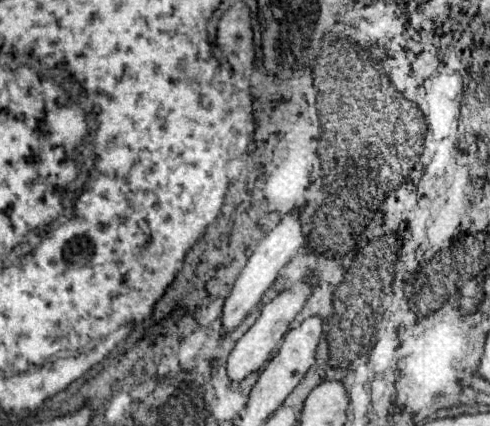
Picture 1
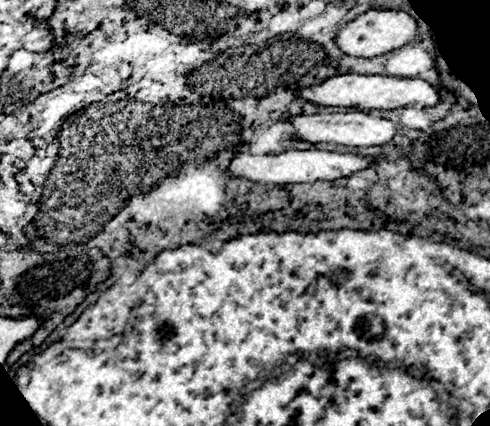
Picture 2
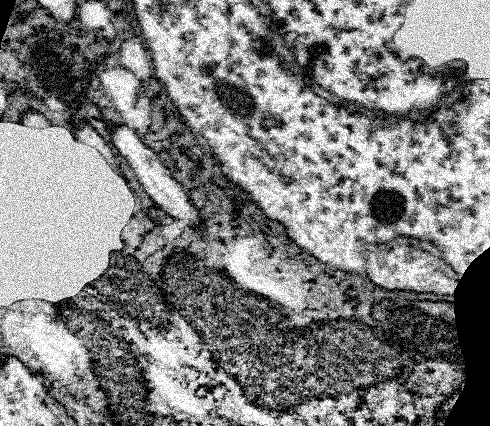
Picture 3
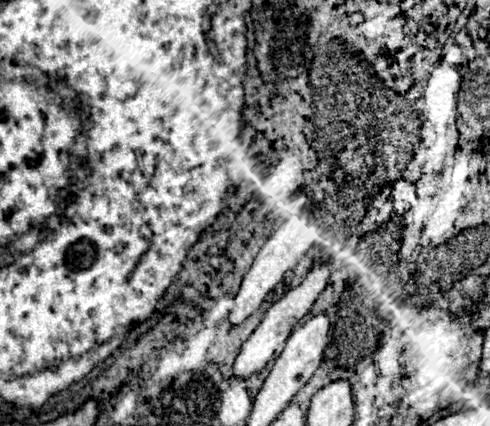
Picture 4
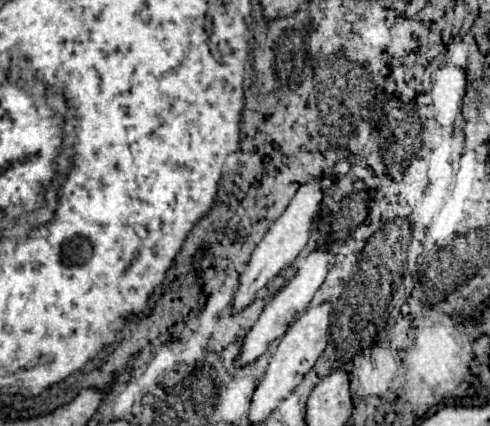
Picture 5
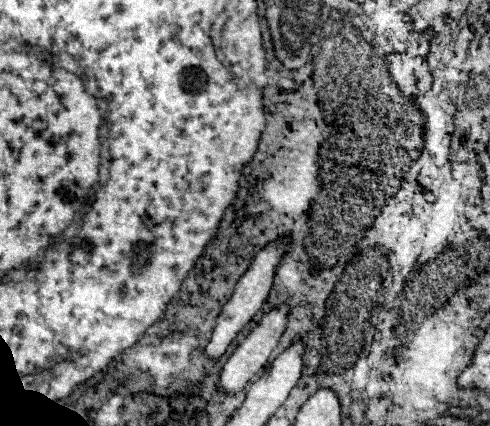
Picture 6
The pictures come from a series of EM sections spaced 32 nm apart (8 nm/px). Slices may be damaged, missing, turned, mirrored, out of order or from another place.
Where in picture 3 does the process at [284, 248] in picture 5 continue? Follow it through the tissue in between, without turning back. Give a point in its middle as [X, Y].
[165, 192]

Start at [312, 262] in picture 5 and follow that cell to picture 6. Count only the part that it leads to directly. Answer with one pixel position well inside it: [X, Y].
[250, 357]

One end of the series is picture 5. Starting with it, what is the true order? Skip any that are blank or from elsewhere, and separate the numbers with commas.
5, 4, 1, 2, 6, 3

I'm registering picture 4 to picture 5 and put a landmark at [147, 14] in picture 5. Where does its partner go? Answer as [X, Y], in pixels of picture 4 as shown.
[143, 11]

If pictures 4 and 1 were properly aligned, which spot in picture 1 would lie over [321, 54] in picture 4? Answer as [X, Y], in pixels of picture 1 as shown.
[325, 58]

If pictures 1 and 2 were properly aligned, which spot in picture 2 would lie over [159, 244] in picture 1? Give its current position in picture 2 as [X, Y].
[319, 266]

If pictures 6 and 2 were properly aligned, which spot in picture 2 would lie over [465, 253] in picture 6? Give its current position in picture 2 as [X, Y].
[153, 9]

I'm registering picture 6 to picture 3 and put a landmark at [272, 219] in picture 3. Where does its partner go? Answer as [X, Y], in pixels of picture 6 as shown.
[242, 186]

